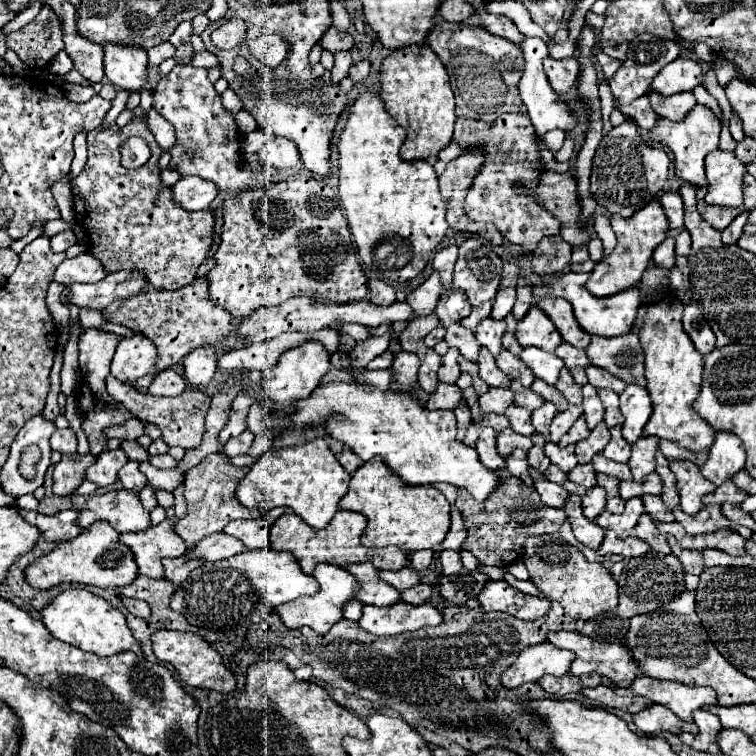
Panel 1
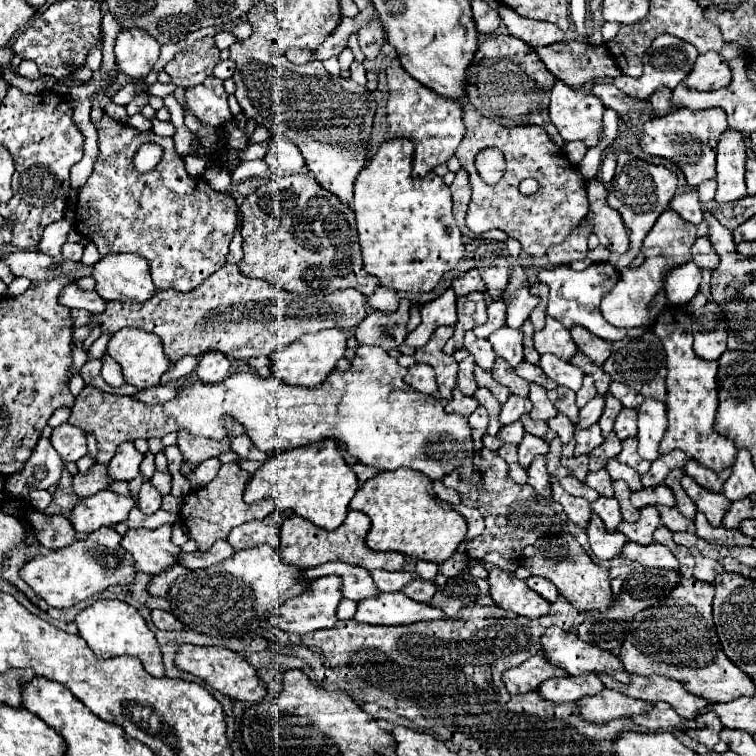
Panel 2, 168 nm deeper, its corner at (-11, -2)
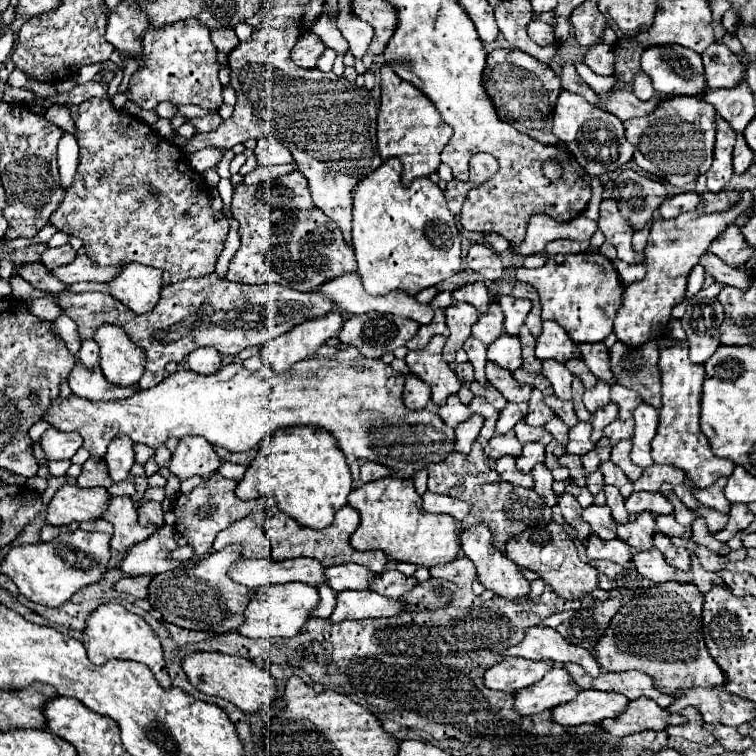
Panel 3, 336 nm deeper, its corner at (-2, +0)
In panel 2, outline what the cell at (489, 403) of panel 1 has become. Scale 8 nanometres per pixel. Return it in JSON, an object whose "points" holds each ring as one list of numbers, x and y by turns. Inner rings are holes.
{"points":[[511,395,507,399,507,403,503,403,503,409,501,409,501,415,499,415,499,421,501,425,511,425,515,421,519,421,521,415,529,413,531,411,531,401,525,397,517,397,517,395]]}

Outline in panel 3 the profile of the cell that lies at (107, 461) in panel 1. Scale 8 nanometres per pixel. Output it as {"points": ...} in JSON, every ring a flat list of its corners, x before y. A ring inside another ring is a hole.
{"points":[[118,435,110,441,104,461,108,465,108,473,114,481,124,481,130,475,130,467,134,465,132,439,128,435]]}

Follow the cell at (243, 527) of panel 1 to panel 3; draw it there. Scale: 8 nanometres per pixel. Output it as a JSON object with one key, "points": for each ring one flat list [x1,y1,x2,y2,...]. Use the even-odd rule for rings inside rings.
{"points":[[252,513,232,523,230,527,218,533,214,541,214,549,218,551,230,543,240,543,244,559,250,559,250,557,270,559,270,541,262,523,264,523,264,513]]}

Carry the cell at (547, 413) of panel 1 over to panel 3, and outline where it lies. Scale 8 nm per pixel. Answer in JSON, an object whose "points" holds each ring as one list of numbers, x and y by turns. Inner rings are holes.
{"points":[[554,415,544,427,554,435,554,439,556,439,558,443,562,443,562,445,568,443,568,427,562,423,562,419,560,419,558,415]]}

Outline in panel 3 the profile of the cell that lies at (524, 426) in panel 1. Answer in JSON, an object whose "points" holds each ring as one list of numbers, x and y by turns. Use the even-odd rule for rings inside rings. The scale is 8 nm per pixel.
{"points":[[518,421,518,423,516,423,516,427,514,427,514,431,516,431,516,437,518,437,518,441,520,441,520,443,538,441,538,443,548,445,548,443,552,441,550,431,546,431,544,427,532,427,532,425,528,425,526,421]]}

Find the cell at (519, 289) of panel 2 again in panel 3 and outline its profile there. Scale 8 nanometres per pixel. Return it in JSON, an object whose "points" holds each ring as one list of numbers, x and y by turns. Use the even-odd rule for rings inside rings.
{"points":[[500,295,498,303,504,311,504,331,508,335,518,335,520,325,524,323,528,311,530,311,530,299,516,299,512,295]]}

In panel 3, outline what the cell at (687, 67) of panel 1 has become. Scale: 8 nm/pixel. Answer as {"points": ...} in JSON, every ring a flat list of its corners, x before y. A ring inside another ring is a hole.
{"points":[[718,43,710,45,702,53,702,63,704,63,706,85,710,89,734,87,734,83,738,83,738,79,744,79,740,61,726,45,718,45]]}

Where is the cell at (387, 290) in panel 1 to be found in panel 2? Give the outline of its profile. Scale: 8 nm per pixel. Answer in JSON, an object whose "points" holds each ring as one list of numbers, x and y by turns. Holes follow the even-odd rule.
{"points":[[403,299,399,309,391,315,371,311,359,327,355,327,355,339,359,345,375,345,385,351,399,349,407,337,409,323,409,301]]}

